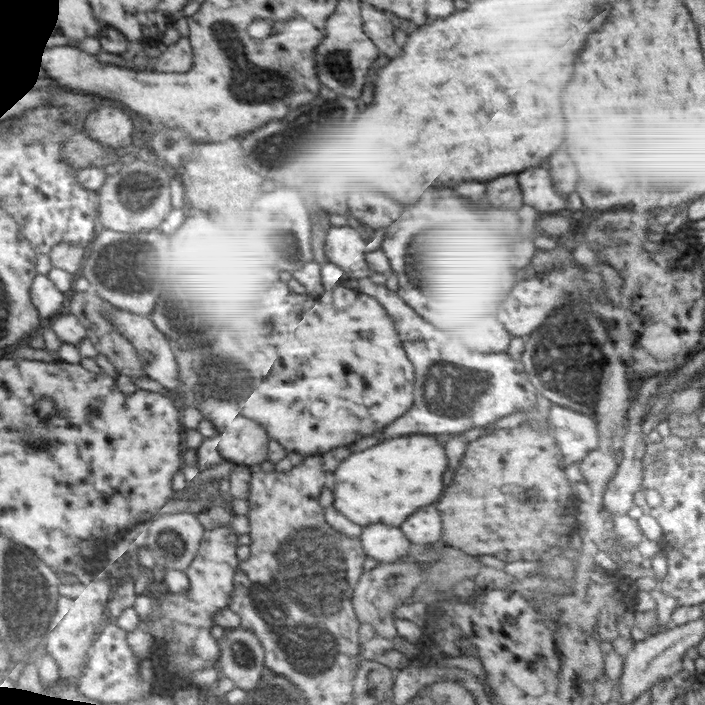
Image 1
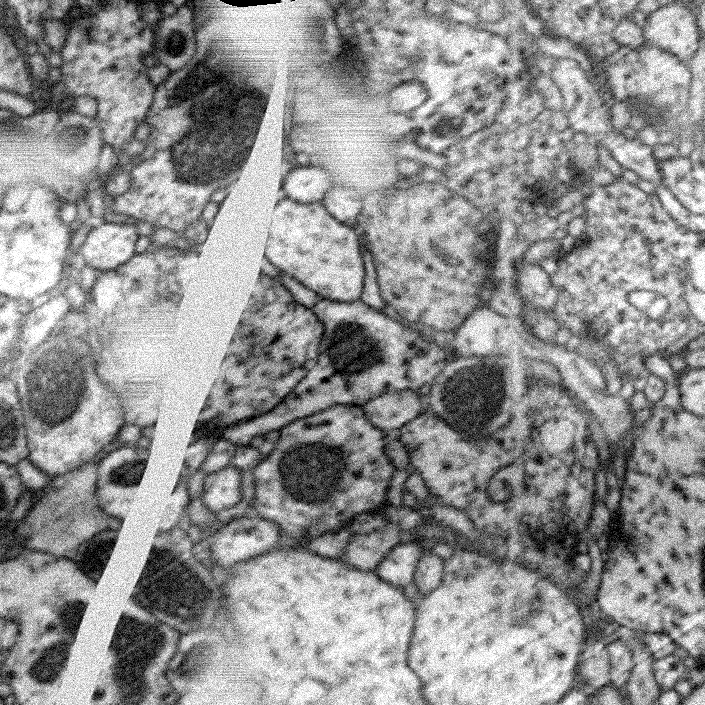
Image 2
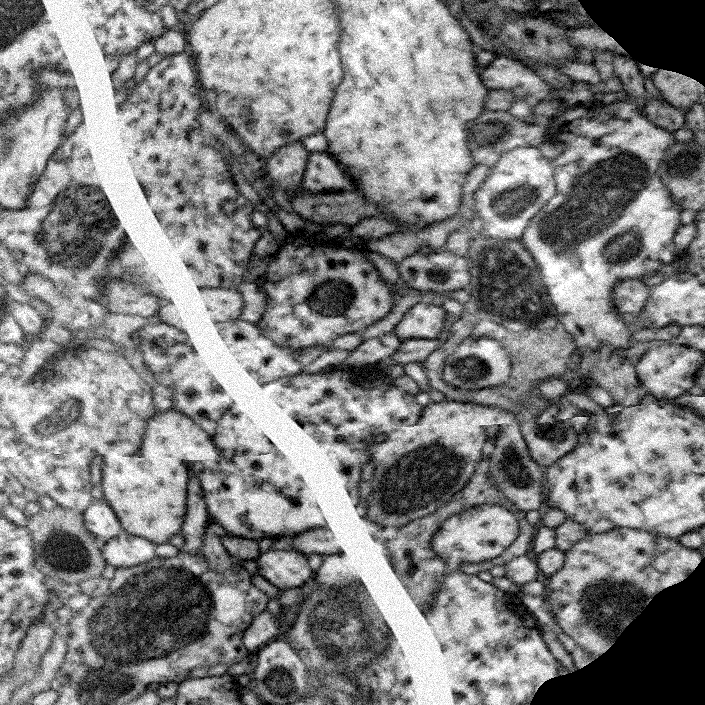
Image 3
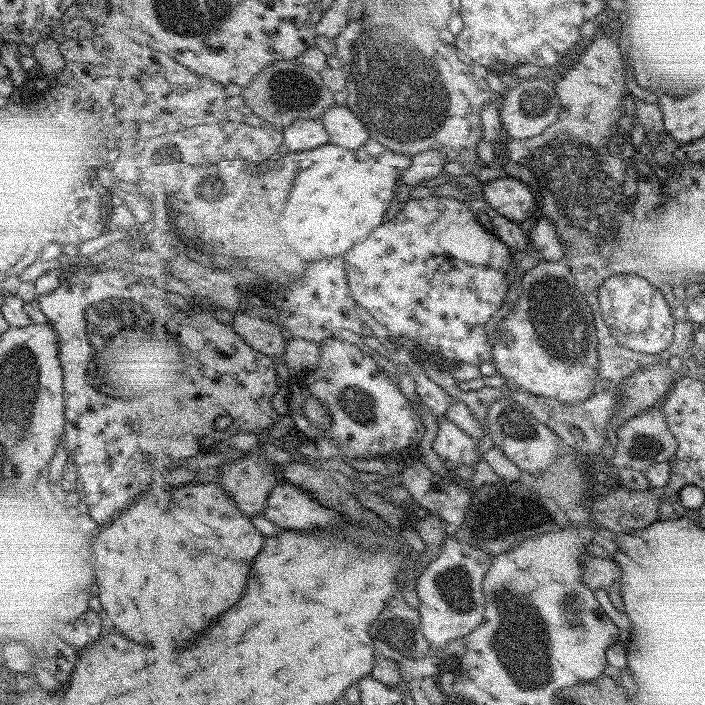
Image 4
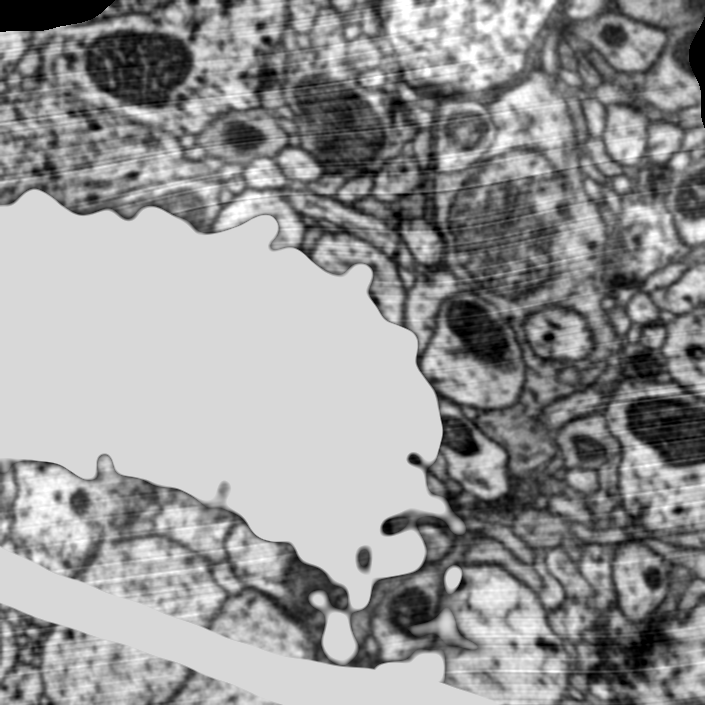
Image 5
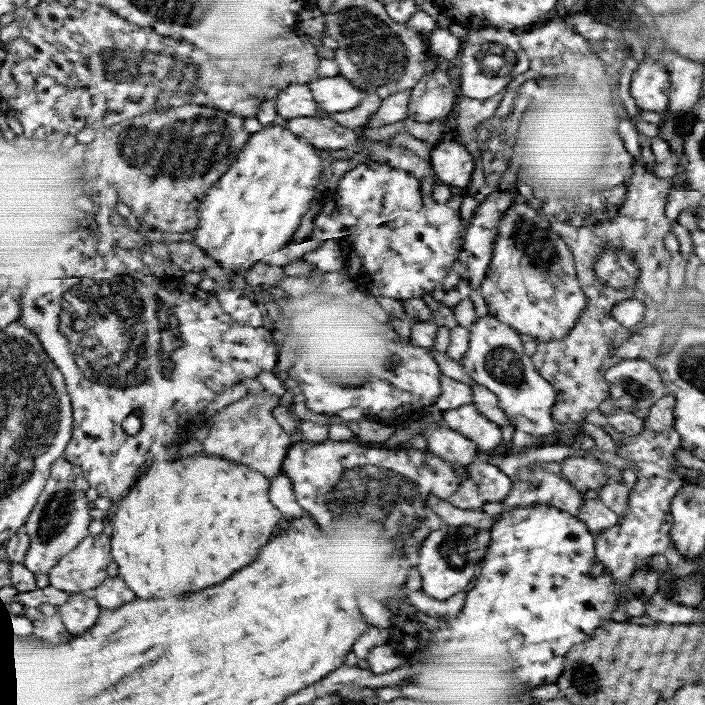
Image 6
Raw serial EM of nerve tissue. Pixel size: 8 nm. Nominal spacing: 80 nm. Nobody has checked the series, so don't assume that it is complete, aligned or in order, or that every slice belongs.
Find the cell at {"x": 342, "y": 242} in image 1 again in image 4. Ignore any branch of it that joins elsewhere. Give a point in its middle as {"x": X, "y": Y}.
{"x": 460, "y": 448}

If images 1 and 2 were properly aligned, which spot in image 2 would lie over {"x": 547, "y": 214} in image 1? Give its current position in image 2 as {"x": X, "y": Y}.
{"x": 423, "y": 540}

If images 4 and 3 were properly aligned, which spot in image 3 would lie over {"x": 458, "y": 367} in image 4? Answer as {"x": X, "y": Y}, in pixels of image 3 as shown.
{"x": 393, "y": 385}

